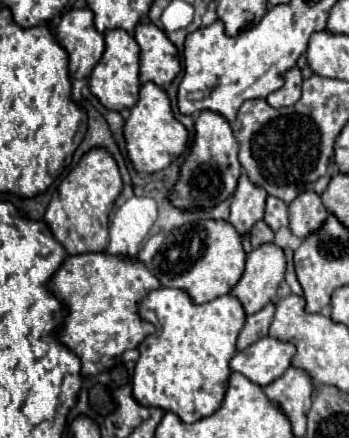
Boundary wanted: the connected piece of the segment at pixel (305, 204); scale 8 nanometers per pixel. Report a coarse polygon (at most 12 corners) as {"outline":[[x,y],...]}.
{"outline":[[315,192],[289,204],[289,230],[301,240],[319,230],[327,210]]}

